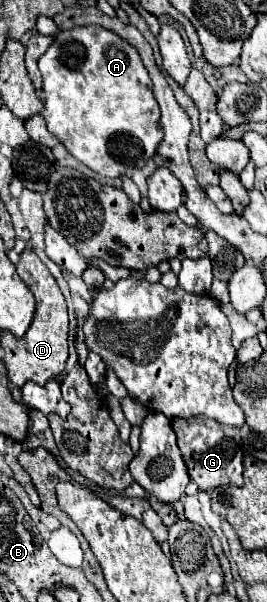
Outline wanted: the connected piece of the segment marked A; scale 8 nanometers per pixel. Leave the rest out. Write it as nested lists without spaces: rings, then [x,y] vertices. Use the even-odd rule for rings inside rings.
[[[86,25],[70,31],[60,31],[50,49],[38,59],[44,79],[44,109],[42,117],[48,129],[78,161],[104,177],[122,177],[132,169],[142,167],[154,157],[162,131],[158,127],[160,109],[152,95],[152,81],[138,57],[138,51],[120,39],[116,33],[100,27]]]

